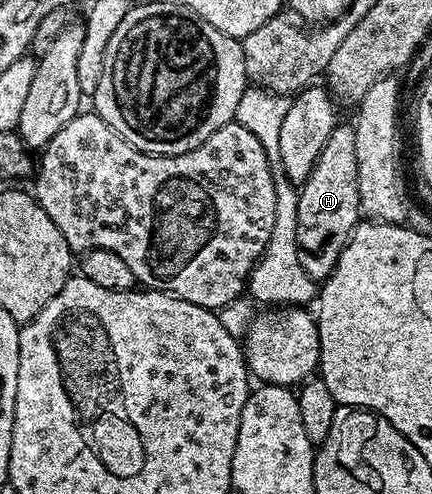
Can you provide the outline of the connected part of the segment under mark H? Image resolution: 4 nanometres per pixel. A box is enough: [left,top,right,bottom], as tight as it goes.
[297,125,362,281]

